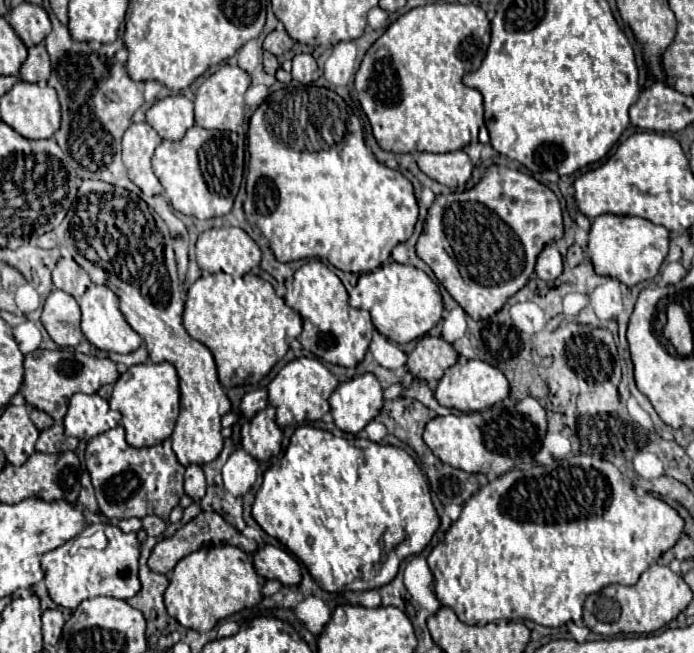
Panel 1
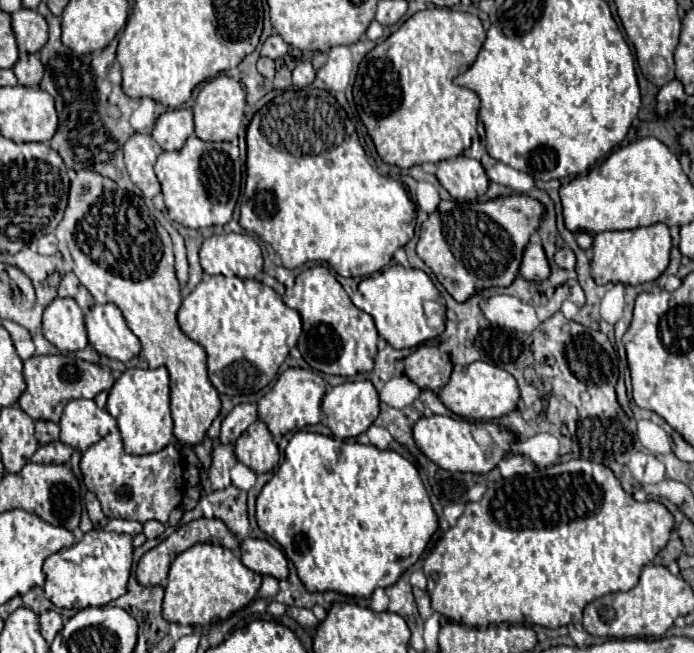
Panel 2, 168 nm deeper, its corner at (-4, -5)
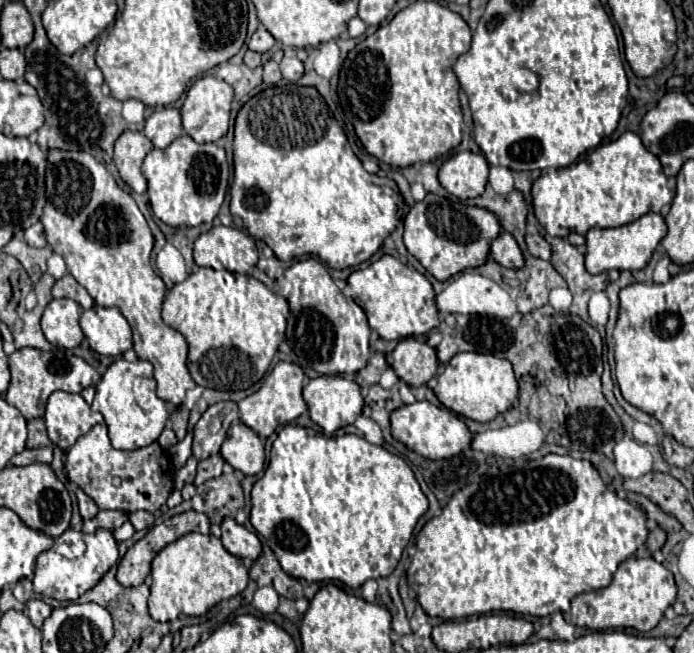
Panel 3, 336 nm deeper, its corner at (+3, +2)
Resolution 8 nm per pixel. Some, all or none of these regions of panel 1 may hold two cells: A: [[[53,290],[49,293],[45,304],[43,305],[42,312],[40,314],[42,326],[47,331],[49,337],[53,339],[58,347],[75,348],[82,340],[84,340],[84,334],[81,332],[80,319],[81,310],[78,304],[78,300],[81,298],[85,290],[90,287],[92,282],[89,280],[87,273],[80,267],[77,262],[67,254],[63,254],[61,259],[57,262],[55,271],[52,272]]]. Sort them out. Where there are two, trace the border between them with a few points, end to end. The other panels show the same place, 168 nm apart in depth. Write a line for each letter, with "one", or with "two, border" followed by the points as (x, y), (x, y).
A: two, border (54, 288), (68, 292), (77, 300)

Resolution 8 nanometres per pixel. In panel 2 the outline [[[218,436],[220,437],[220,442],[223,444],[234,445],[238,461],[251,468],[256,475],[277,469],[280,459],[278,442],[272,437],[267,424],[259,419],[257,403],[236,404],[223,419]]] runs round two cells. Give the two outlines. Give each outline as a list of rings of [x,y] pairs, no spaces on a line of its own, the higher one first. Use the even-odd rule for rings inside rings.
[[[257,403],[236,404],[231,412],[227,413],[219,428],[220,442],[234,445],[237,438],[257,419],[259,419]]]
[[[257,419],[237,438],[234,450],[238,461],[251,468],[256,475],[274,471],[278,467],[278,442],[261,419]]]

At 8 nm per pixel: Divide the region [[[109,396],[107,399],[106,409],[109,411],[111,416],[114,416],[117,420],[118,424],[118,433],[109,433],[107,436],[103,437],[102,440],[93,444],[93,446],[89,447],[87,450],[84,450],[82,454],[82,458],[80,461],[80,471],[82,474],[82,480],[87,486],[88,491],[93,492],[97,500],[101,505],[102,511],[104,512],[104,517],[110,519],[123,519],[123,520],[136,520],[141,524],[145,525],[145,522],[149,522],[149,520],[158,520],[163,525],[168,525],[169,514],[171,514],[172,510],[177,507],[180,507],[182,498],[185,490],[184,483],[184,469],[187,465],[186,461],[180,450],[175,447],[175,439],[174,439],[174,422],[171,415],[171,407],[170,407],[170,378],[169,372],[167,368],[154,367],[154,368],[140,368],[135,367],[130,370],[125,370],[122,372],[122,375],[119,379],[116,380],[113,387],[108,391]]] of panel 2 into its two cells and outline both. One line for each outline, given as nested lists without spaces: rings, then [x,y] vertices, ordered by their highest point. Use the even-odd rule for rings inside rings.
[[[167,368],[125,370],[108,391],[106,409],[117,420],[127,454],[145,455],[163,450],[174,442],[174,422],[170,407],[170,378]]]
[[[109,433],[102,440],[84,450],[80,461],[82,480],[88,491],[93,492],[101,505],[104,517],[110,519],[136,520],[145,525],[149,520],[158,520],[168,525],[169,514],[180,507],[185,490],[184,469],[187,465],[180,450],[175,447],[176,441],[170,442],[159,452],[134,455],[124,450],[120,433]]]

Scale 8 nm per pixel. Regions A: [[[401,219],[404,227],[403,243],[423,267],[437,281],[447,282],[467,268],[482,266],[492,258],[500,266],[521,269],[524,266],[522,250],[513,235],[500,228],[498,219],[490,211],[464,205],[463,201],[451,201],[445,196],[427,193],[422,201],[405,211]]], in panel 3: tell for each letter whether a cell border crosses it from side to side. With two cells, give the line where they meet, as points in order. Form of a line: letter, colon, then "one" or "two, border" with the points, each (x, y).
A: two, border (501, 229), (489, 244), (489, 257)

